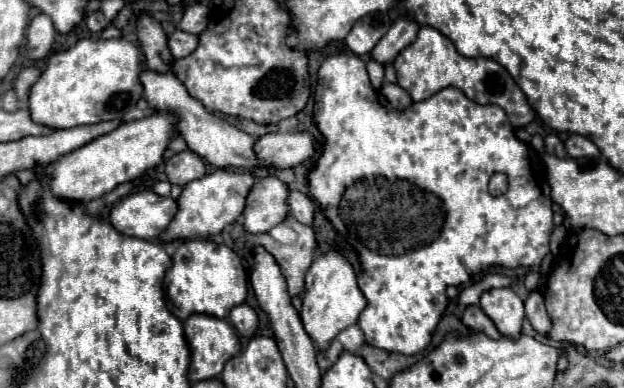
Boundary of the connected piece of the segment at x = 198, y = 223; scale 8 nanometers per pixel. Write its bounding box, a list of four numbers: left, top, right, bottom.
[159,170,255,242]

